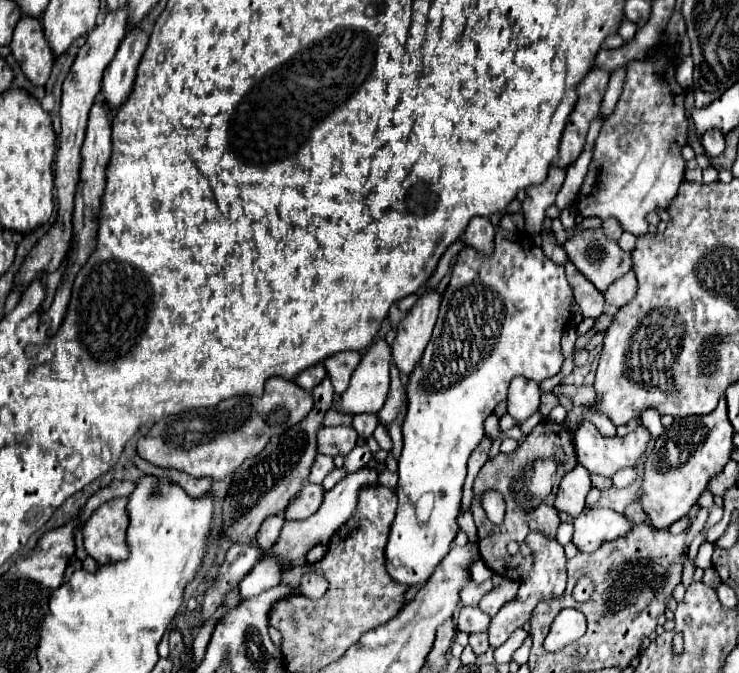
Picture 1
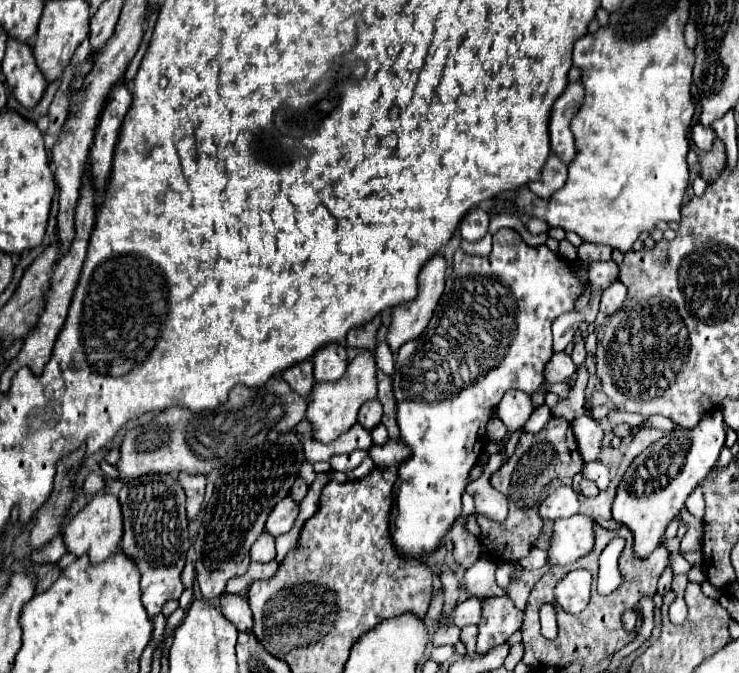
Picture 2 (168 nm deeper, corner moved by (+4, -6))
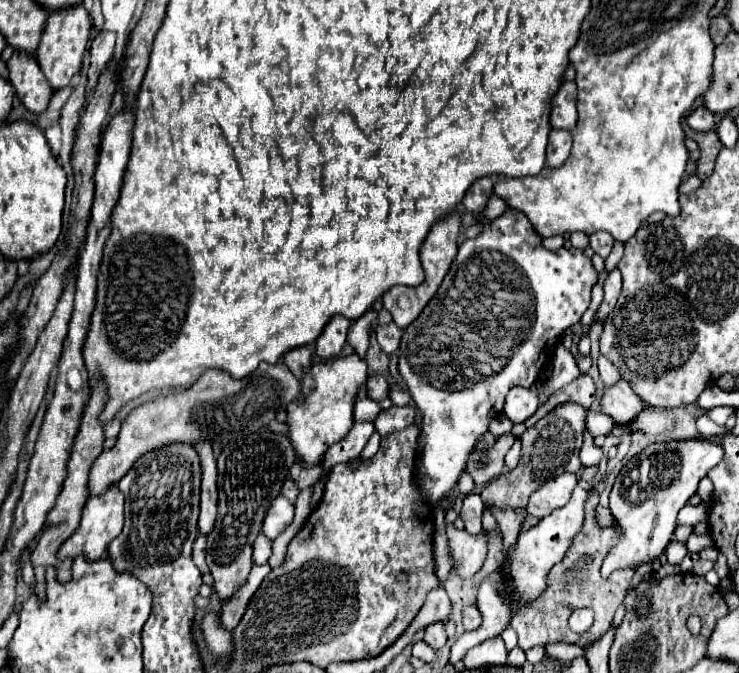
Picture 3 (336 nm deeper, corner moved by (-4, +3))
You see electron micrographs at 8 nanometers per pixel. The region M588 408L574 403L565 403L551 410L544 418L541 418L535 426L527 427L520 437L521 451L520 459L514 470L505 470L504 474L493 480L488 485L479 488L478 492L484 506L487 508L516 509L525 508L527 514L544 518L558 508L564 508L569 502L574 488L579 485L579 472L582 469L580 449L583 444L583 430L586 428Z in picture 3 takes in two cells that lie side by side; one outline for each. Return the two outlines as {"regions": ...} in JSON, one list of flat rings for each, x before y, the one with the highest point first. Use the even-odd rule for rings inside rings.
{"regions":[[[565,403,551,410,535,426,527,427,520,437,520,459,514,470,504,474,478,492,487,508,516,509,525,508,529,495,543,486,548,480,561,473,579,474,582,469,580,449,583,444,583,430,586,428,588,408,574,403]],[[558,474,529,495,525,507,527,514,541,519,551,514,553,510,564,508,577,485,579,485,578,474]]]}

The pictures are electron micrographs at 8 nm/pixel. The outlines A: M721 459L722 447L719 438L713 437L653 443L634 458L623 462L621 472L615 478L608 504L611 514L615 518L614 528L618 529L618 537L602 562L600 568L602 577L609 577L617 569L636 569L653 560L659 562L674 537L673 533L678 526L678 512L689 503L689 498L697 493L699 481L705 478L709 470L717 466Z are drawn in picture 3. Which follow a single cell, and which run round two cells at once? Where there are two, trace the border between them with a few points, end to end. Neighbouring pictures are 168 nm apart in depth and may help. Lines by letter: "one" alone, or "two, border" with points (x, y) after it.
A: one

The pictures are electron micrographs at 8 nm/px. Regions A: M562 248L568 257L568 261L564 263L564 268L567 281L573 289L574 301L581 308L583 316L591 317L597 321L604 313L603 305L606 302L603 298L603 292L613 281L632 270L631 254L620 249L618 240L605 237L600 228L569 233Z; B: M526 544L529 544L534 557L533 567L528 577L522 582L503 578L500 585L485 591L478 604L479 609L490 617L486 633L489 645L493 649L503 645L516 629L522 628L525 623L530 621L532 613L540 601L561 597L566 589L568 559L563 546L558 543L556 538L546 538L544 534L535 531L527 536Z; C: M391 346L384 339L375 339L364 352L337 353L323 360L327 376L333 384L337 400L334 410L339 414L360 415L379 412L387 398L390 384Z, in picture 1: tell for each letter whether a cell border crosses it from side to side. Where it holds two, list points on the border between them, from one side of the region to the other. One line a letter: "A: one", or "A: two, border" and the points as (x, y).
A: two, border (568, 260), (584, 276), (602, 294)
B: two, border (520, 582), (516, 593), (490, 618)
C: two, border (361, 353), (347, 386), (337, 399)

